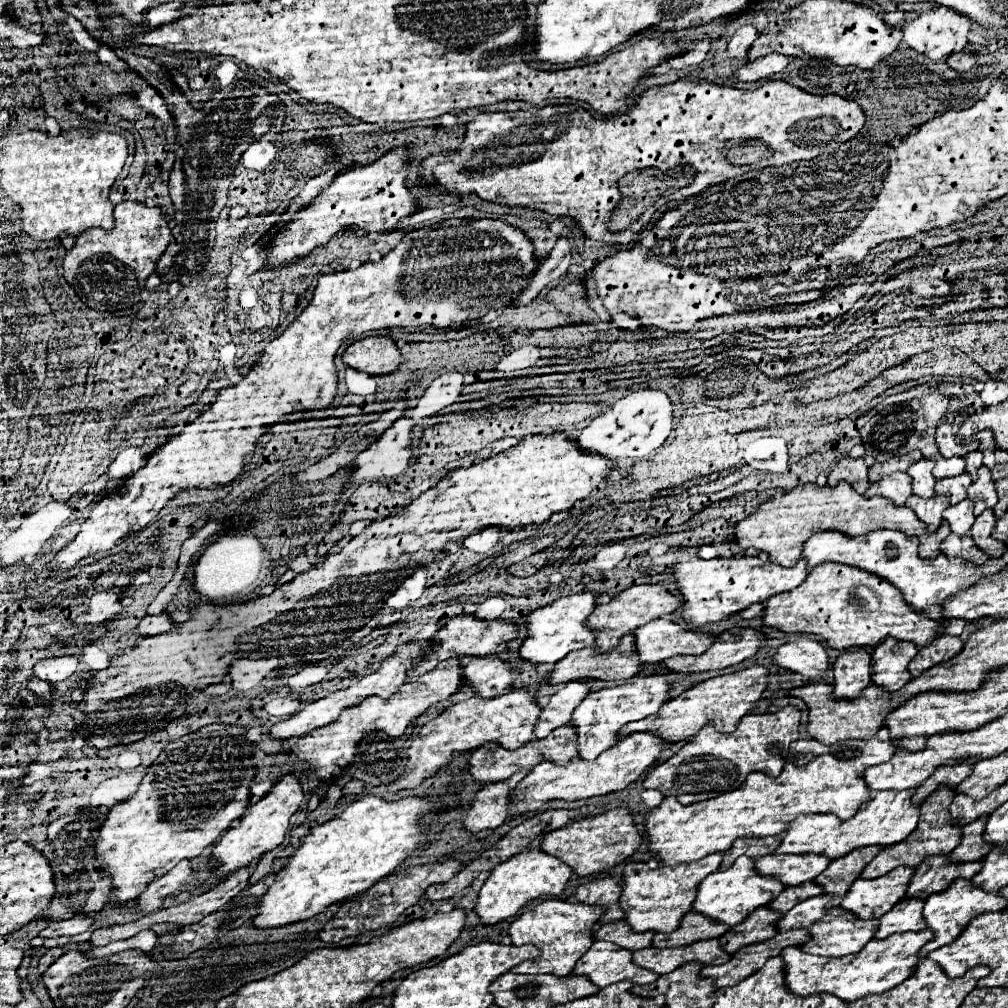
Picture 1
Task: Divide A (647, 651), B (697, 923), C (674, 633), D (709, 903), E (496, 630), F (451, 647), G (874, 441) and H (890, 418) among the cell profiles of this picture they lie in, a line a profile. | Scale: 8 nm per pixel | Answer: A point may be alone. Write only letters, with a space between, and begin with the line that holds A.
A C
B
D
E F
G H

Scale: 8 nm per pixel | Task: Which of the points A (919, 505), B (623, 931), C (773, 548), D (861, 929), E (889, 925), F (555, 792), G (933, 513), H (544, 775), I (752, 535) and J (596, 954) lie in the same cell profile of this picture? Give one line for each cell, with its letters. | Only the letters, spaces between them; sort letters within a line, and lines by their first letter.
A G
B
C I
D
E
F H
J

